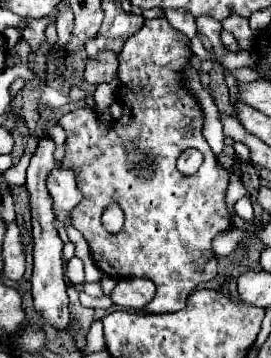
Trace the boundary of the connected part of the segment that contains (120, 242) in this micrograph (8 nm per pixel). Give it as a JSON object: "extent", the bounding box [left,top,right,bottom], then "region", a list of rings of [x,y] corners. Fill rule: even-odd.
{"extent":[58,18,232,312],"region":[[[154,18],[154,20],[146,20],[146,24],[124,44],[122,52],[120,52],[120,90],[118,90],[118,102],[122,104],[122,118],[114,120],[114,124],[108,128],[108,130],[100,130],[98,122],[96,122],[96,114],[92,108],[80,108],[80,110],[74,110],[74,112],[68,112],[64,114],[58,124],[66,130],[66,144],[68,144],[68,152],[66,152],[66,158],[62,162],[62,166],[66,168],[74,168],[76,174],[78,174],[78,188],[84,196],[84,200],[80,202],[80,206],[74,208],[72,212],[72,224],[84,234],[88,246],[90,246],[90,254],[94,258],[94,264],[100,268],[100,272],[104,272],[106,276],[110,278],[146,278],[146,280],[152,280],[156,284],[156,296],[152,298],[152,302],[144,308],[144,312],[174,312],[174,310],[180,310],[184,304],[186,304],[186,296],[196,290],[200,284],[204,282],[210,282],[214,276],[216,276],[216,258],[212,254],[212,238],[224,230],[228,230],[232,226],[230,222],[230,212],[226,208],[226,202],[224,202],[224,196],[226,196],[226,186],[228,186],[228,172],[218,164],[214,152],[210,150],[206,138],[202,136],[202,124],[204,124],[204,116],[202,116],[202,110],[200,106],[196,104],[196,100],[180,86],[180,76],[178,72],[182,68],[188,66],[188,56],[190,56],[190,50],[188,50],[188,38],[184,34],[180,34],[178,30],[174,30],[166,18]],[[186,148],[196,148],[204,154],[204,162],[200,166],[200,170],[192,176],[184,176],[176,170],[176,158],[180,156],[182,150]],[[108,204],[120,204],[120,208],[124,210],[124,228],[118,232],[118,234],[110,234],[102,228],[102,222],[100,222],[100,216],[102,216],[102,210],[108,206]]]}

